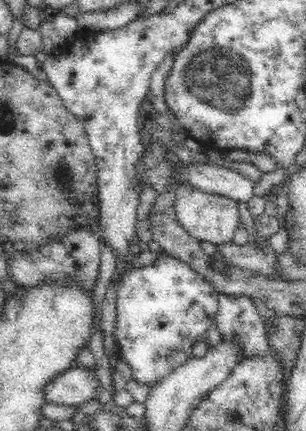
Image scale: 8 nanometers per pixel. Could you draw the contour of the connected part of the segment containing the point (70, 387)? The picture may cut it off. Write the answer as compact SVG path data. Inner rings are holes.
M70 366L60 371L49 380L42 389L45 404L58 404L58 406L74 406L90 400L95 395L96 384L83 367Z

